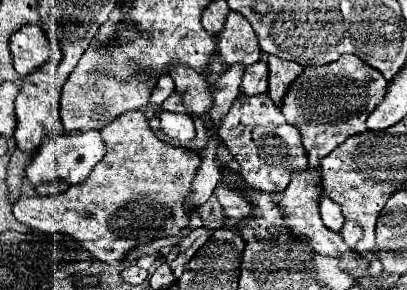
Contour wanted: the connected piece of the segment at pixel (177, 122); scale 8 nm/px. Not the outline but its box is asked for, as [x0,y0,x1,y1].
[157,111,195,143]

